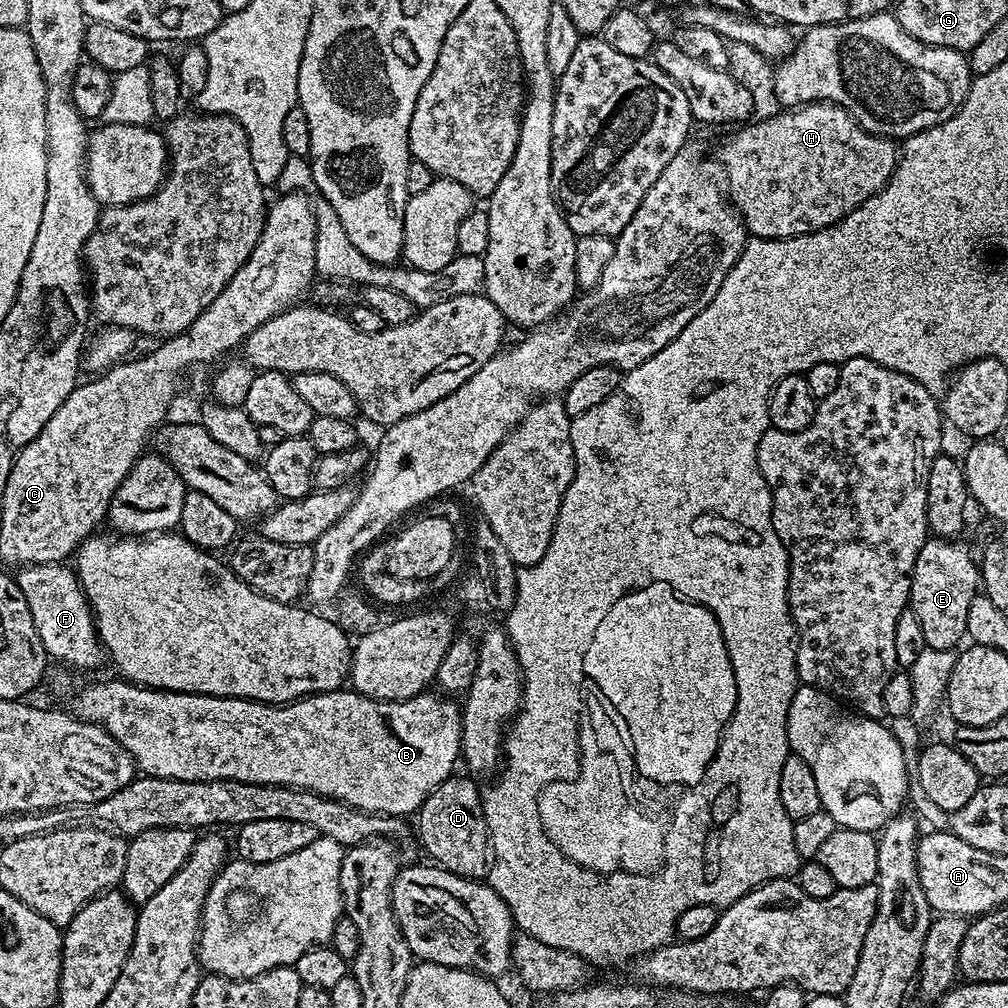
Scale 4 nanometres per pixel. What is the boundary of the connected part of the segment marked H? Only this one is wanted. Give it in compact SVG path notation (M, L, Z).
M817 102L815 104L805 104L801 107L794 108L791 110L780 110L780 113L777 116L768 116L765 120L760 120L757 124L752 124L753 122L748 122L743 125L739 129L741 130L737 136L732 136L729 138L728 141L725 142L724 145L720 148L720 160L724 163L724 172L728 175L728 188L726 184L726 192L727 195L730 197L731 203L734 205L737 212L740 214L740 219L744 221L744 227L748 229L749 233L753 237L762 239L762 240L789 240L792 236L805 236L806 234L810 234L811 232L817 232L818 230L822 230L823 228L828 228L831 224L837 224L838 221L843 220L846 214L850 214L850 210L854 210L859 206L862 202L866 202L866 198L870 198L874 194L878 194L881 190L888 185L888 179L892 177L894 174L894 170L896 169L896 162L898 159L898 148L889 137L887 136L875 136L873 132L868 132L863 128L863 126L855 120L852 116L852 113L847 112L846 109L838 107L836 104L830 104L827 102Z

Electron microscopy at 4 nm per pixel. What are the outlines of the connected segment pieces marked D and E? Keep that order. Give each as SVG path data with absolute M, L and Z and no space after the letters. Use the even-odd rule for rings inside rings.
M453 774L433 790L420 807L420 844L428 851L427 859L447 872L483 881L490 872L490 841L484 817L482 788L471 775Z
M929 538L912 571L912 595L910 611L918 614L918 623L922 625L922 638L926 638L928 647L934 650L946 650L951 653L956 643L966 636L966 614L970 611L970 602L978 595L982 584L982 572L978 560L966 545L956 540Z

